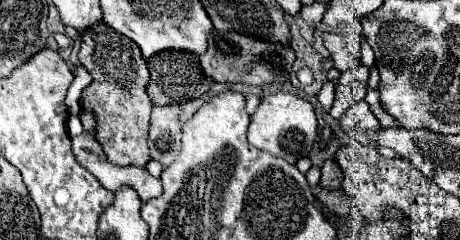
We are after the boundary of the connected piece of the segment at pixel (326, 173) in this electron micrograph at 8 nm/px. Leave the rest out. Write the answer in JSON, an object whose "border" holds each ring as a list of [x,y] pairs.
{"border":[[[327,160],[321,168],[321,186],[323,188],[339,188],[343,182],[343,170],[335,160]]]}

